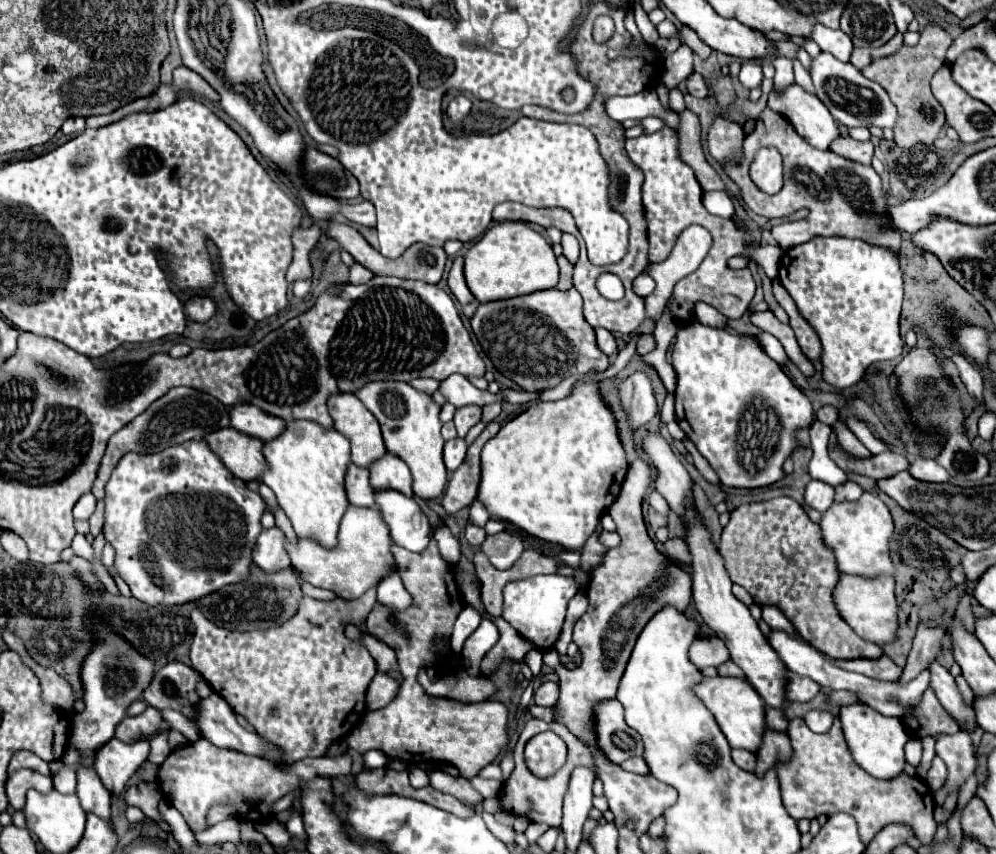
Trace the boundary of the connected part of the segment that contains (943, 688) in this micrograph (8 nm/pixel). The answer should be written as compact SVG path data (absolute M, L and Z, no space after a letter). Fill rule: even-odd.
M932 662L930 664L930 672L932 672L932 680L930 680L930 686L934 688L940 704L944 706L944 710L956 720L956 724L960 726L960 730L964 732L974 732L976 730L976 712L974 712L974 706L968 704L956 682L954 682L954 676L944 668L940 666L938 662Z

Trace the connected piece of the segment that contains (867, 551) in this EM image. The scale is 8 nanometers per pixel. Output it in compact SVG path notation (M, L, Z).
M864 492L856 502L840 502L832 504L820 520L820 528L824 534L824 542L836 552L838 568L844 574L876 578L876 576L896 576L896 568L890 558L890 538L894 536L894 520L886 504Z

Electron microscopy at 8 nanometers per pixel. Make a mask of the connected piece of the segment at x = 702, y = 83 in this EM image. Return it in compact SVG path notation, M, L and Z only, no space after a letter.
M692 74L688 78L688 92L696 98L706 98L708 96L708 86L706 86L706 80L700 76L700 74Z

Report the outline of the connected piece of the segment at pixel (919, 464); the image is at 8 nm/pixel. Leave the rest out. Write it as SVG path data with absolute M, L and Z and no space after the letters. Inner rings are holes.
M916 458L910 466L910 474L916 476L916 480L924 480L924 482L948 482L950 480L948 472L940 464L926 458Z

